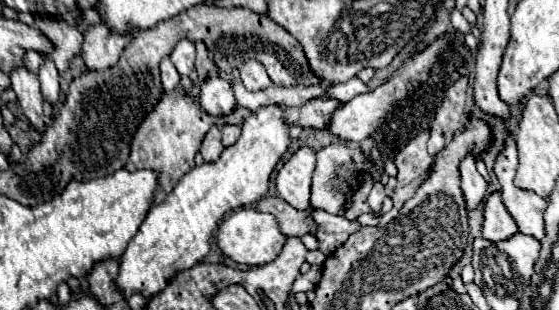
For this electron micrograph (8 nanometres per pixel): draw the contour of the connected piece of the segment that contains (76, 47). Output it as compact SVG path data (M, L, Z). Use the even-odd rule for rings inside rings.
M37 16L35 26L39 30L45 30L45 34L49 34L53 42L57 42L57 50L53 52L53 62L57 70L65 70L69 60L81 50L83 34L77 28L69 26L65 20L53 16Z

